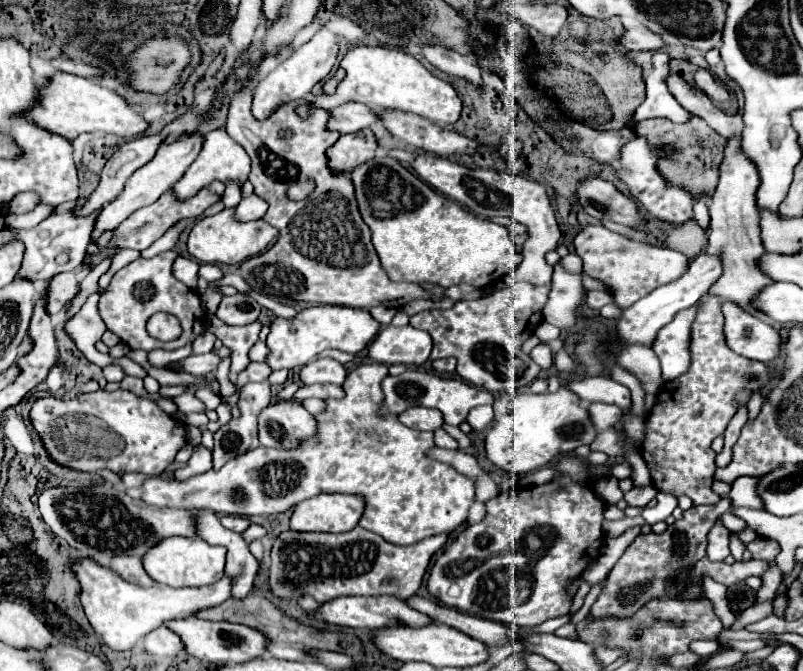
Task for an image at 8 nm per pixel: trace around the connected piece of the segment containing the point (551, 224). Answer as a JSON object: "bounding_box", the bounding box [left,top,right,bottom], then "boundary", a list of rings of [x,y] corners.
{"bounding_box":[410,154,560,286],"boundary":[[[416,154],[410,162],[412,170],[418,174],[420,180],[430,184],[436,192],[446,194],[448,198],[464,204],[474,214],[482,218],[494,218],[494,216],[510,216],[518,224],[524,224],[528,228],[528,240],[522,250],[522,264],[514,272],[518,280],[530,282],[534,286],[550,286],[552,284],[552,268],[546,264],[544,256],[550,250],[556,250],[556,244],[560,240],[560,230],[556,222],[554,208],[550,204],[550,198],[546,194],[546,188],[538,182],[526,180],[522,176],[514,176],[508,172],[496,172],[496,170],[484,170],[484,168],[466,168],[460,166],[448,158],[440,158],[434,154]]]}

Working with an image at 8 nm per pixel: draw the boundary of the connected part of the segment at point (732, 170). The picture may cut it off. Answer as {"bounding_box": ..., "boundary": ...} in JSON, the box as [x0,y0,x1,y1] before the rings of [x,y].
{"bounding_box":[708,138,770,312],"boundary":[[[728,138],[726,148],[724,148],[724,160],[720,164],[720,180],[718,186],[712,194],[712,204],[710,204],[710,232],[708,232],[708,254],[714,254],[722,260],[722,276],[712,284],[710,294],[720,296],[722,300],[732,300],[736,302],[740,308],[752,312],[750,300],[754,298],[754,294],[758,294],[760,286],[770,284],[770,280],[766,278],[766,274],[758,274],[758,266],[754,266],[754,262],[758,260],[758,254],[764,252],[760,234],[758,234],[758,206],[756,206],[756,192],[760,186],[760,176],[758,176],[758,168],[756,164],[746,158],[746,154],[742,152],[742,138]]]}

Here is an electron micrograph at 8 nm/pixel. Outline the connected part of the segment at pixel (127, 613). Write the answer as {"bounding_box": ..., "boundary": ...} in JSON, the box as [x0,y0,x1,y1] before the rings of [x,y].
{"bounding_box":[70,556,234,650],"boundary":[[[82,556],[70,562],[70,570],[80,582],[80,602],[88,616],[88,622],[102,638],[106,646],[112,650],[130,650],[140,638],[144,638],[150,630],[162,626],[166,620],[192,616],[194,610],[202,610],[202,606],[218,606],[232,596],[234,580],[224,574],[220,582],[200,588],[170,588],[170,586],[152,586],[142,588],[122,580],[110,568],[96,564],[92,558]]]}

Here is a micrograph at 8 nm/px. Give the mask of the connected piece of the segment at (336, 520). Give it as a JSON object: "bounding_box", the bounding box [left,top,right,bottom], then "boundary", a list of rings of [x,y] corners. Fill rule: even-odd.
{"bounding_box":[290,494,364,532],"boundary":[[[320,494],[310,498],[308,502],[300,502],[294,508],[294,514],[290,518],[290,530],[294,532],[350,532],[360,516],[364,512],[364,502],[358,496],[348,496],[348,494]]]}

